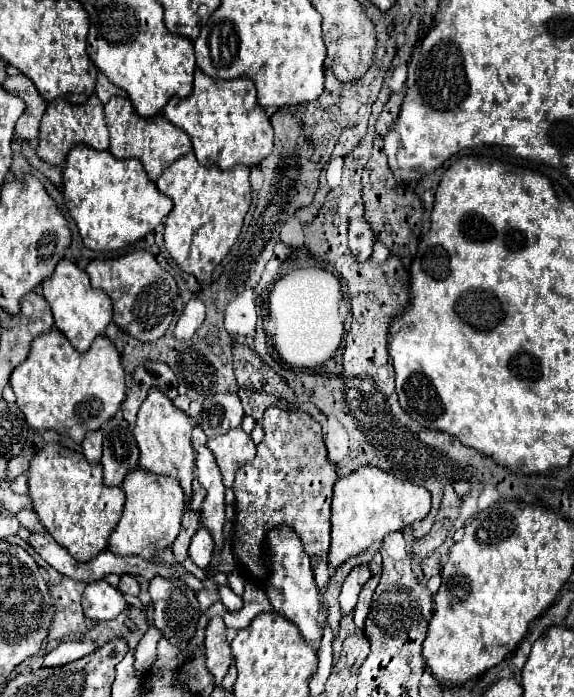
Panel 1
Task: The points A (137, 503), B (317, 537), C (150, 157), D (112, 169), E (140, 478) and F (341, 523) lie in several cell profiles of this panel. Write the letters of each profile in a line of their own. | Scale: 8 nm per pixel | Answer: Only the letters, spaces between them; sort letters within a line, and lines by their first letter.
A E
B
C
D
F

